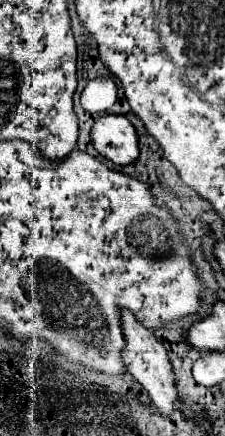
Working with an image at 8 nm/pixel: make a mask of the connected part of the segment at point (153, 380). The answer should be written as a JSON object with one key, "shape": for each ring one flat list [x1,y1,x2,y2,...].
{"shape":[[121,309,121,329,123,329,123,337,125,337,125,347,121,351,121,357,123,357,127,373,149,393,151,403,157,405,157,409,163,415,171,415,173,401,177,397,175,397,175,383,173,383,173,373,171,373,171,361,167,357,165,347,127,309]]}

